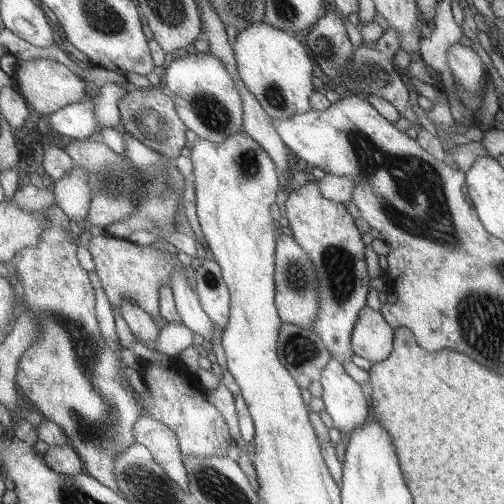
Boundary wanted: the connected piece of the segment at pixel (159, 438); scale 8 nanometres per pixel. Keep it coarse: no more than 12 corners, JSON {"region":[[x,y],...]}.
{"region":[[146,415],[135,442],[186,496],[192,496],[177,435]]}

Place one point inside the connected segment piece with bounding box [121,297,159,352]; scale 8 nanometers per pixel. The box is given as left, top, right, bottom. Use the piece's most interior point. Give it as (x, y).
(142, 325)

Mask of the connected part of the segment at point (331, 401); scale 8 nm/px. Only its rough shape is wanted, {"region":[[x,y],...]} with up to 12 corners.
{"region":[[331,358],[319,382],[333,427],[352,435],[370,415],[367,388]]}

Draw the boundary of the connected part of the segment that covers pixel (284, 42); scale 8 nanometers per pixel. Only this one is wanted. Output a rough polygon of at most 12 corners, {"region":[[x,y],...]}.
{"region":[[264,20],[238,32],[241,80],[272,119],[311,110],[314,64]]}

